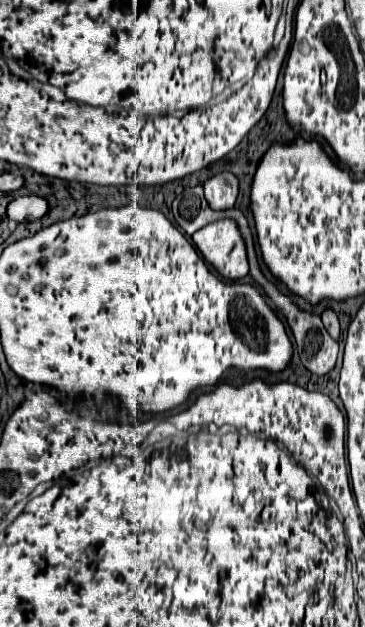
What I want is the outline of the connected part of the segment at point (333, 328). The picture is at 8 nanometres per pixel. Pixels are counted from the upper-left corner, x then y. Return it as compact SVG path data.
M326 309L326 311L322 313L322 323L324 323L326 331L330 333L330 337L332 337L334 341L338 341L338 339L340 339L340 325L338 325L336 313L330 311L330 309Z

